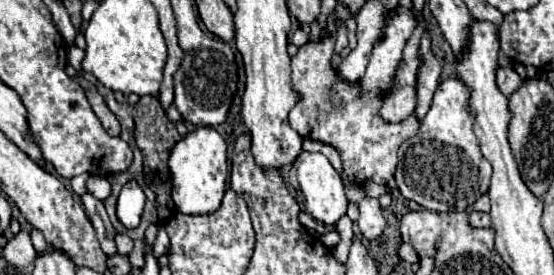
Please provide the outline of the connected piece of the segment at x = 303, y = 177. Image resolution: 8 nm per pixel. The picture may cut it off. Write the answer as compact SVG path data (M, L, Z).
M303 151L291 167L289 183L291 183L291 187L299 189L305 195L305 201L303 201L305 211L311 213L311 217L321 221L323 225L335 225L347 213L347 197L345 197L343 181L325 155Z

